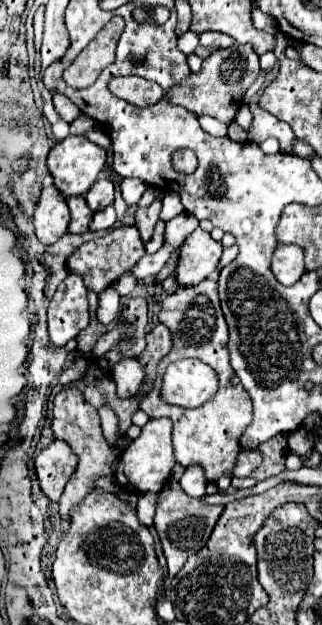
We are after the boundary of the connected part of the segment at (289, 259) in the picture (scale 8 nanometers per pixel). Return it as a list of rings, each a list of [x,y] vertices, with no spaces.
[[[277,245],[271,257],[271,271],[281,285],[293,285],[303,273],[303,249],[297,245]]]

